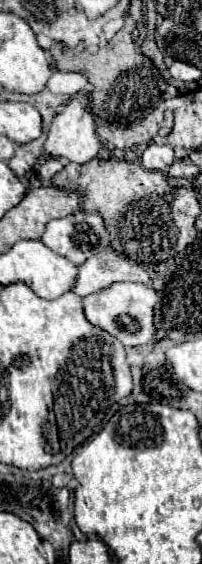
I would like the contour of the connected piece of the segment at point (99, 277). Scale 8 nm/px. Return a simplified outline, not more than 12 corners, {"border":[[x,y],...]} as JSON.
{"border":[[109,249],[79,267],[73,293],[87,297],[117,281],[149,285],[127,255]]}

